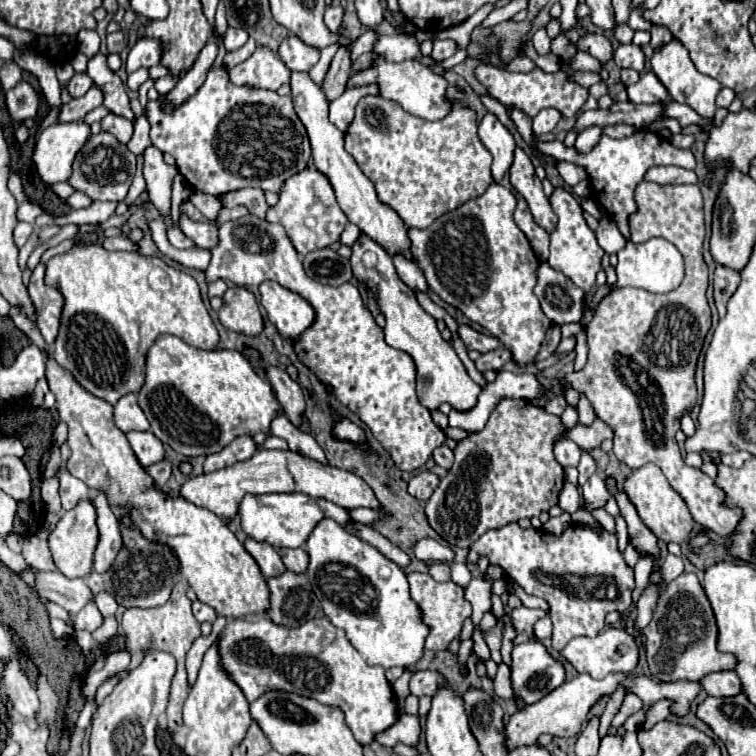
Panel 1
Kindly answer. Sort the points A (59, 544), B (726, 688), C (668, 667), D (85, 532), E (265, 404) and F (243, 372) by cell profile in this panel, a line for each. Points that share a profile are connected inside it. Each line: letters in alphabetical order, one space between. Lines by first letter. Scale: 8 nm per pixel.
A D
B
C
E F

